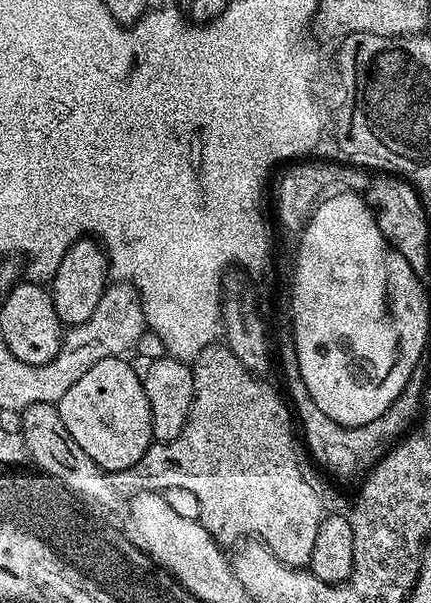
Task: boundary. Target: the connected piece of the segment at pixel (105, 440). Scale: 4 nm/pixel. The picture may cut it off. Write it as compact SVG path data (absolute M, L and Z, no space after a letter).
M125 358L96 361L56 405L72 441L107 473L136 465L154 439L152 413L144 393L142 376L126 364Z

